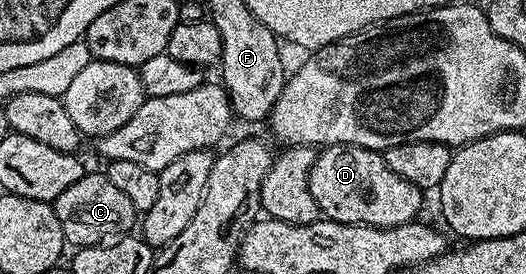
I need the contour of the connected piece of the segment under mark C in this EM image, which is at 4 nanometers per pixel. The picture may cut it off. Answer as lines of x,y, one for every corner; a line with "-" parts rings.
86,172
82,178
75,180
63,196
51,203
55,216
59,216
59,228
63,228
63,236
70,247
99,246
118,236
125,236
129,230
138,225
139,211
131,204
124,192
119,192
115,184
111,184
108,173
93,174

